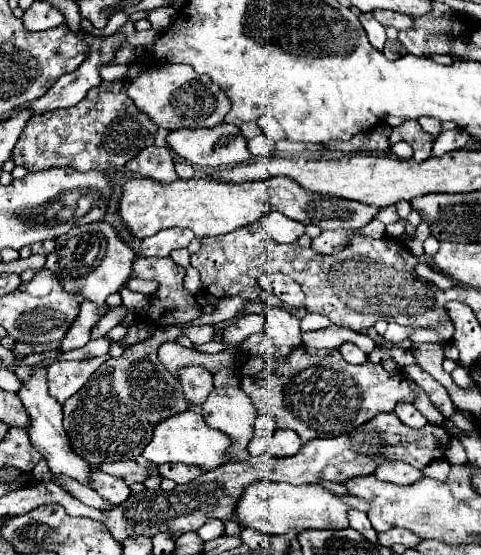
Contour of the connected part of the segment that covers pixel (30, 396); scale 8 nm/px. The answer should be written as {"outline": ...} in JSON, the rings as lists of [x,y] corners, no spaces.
{"outline":[[[36,367],[30,375],[28,381],[22,381],[22,387],[18,389],[18,397],[30,417],[30,427],[28,427],[28,437],[32,441],[32,445],[42,453],[42,457],[48,461],[50,473],[52,473],[52,483],[56,483],[58,475],[66,475],[76,479],[80,485],[90,487],[90,465],[86,461],[82,461],[82,457],[78,457],[74,453],[74,449],[70,447],[68,435],[62,427],[62,405],[58,401],[54,401],[48,393],[48,385],[46,385],[46,369],[44,367]]]}

